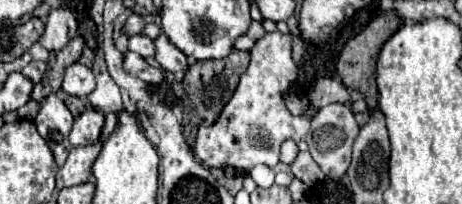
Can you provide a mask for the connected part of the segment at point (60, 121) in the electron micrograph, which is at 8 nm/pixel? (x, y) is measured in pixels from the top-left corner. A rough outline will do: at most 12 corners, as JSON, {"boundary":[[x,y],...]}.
{"boundary":[[49,94],[35,126],[61,166],[71,150],[73,114]]}

